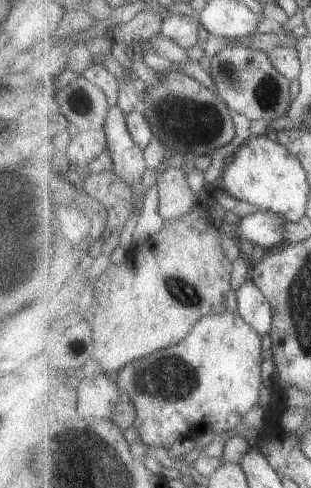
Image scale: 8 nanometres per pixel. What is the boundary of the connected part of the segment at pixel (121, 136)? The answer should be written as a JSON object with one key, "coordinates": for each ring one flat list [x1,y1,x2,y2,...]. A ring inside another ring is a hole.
{"coordinates":[[115,106,108,113,104,125,108,139,107,150,110,151,116,176,129,185,141,179,149,168,144,158,144,149,138,146,127,127,125,112]]}

